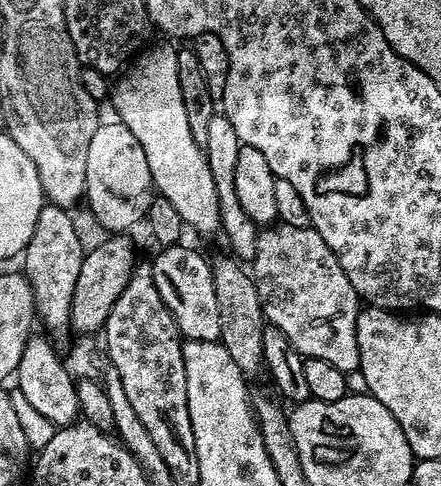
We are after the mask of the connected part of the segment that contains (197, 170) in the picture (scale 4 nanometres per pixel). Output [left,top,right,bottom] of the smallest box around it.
[111,44,221,236]

